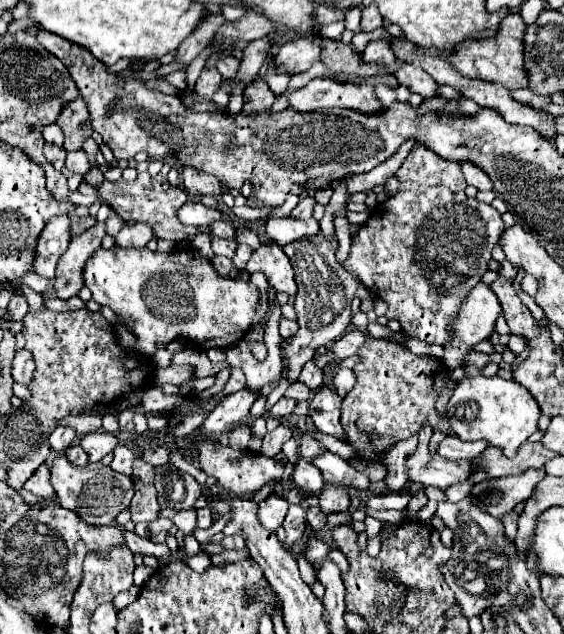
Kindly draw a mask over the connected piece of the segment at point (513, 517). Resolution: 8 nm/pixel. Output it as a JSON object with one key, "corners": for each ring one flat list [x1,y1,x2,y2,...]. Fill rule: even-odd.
{"corners":[[510,511,506,517,500,519,502,525,504,525,504,535,516,535,516,529,518,529,518,515,514,511]]}

